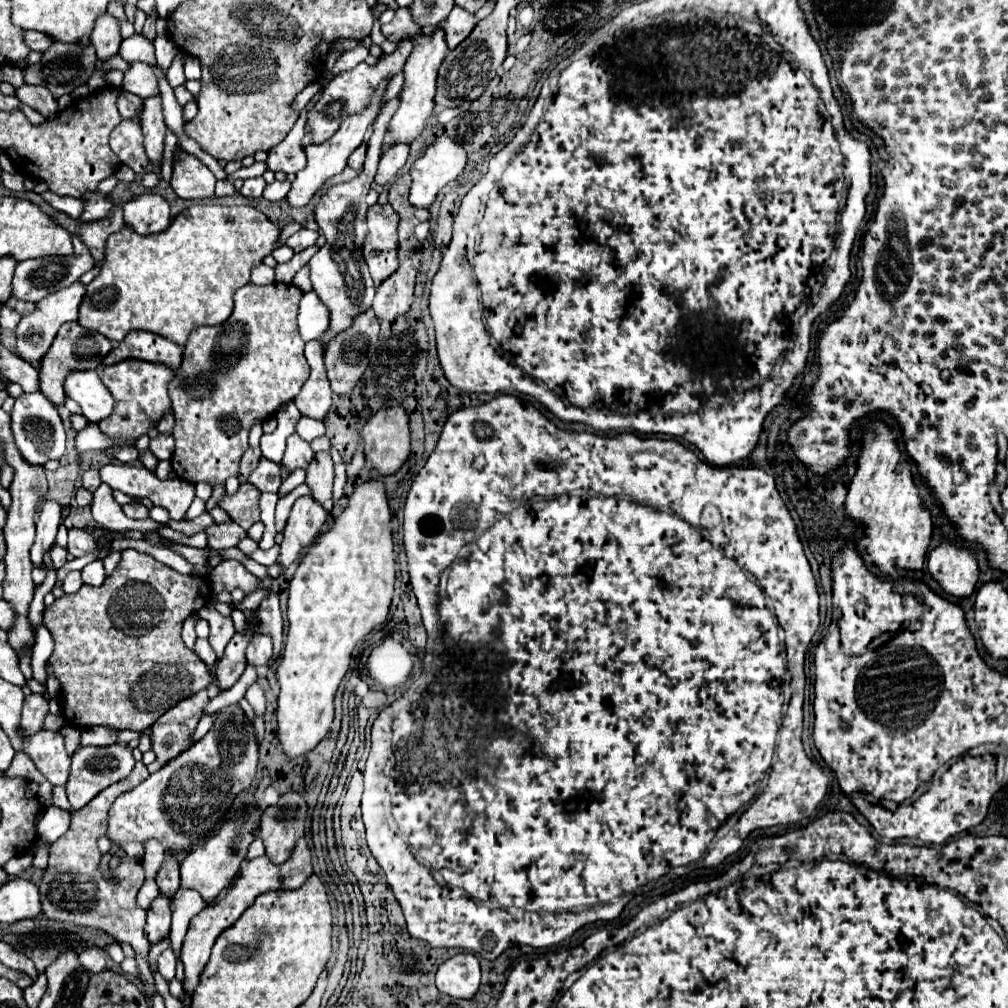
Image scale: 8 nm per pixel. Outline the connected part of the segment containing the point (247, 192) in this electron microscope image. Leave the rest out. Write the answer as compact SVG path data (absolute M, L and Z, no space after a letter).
M247 178L245 182L243 182L243 188L239 190L243 196L247 196L247 198L261 198L261 192L263 192L263 188L265 188L265 180L263 178Z

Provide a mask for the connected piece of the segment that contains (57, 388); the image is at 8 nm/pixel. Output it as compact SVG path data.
M71 322L71 324L63 324L57 332L57 338L53 340L47 356L43 356L41 360L41 372L39 372L39 386L41 392L55 404L63 404L65 400L65 392L63 392L63 380L65 374L71 370L95 370L101 360L107 356L107 352L111 350L111 340L103 338L101 332L91 332L89 328L83 328L79 322Z

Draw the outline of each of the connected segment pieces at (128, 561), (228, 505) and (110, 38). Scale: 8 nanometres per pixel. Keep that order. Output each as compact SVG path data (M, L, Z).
M123 550L121 562L101 586L83 584L75 594L57 598L43 612L43 622L49 628L55 648L47 660L47 672L53 672L61 682L61 714L71 726L91 728L107 726L113 730L147 730L163 712L177 702L205 690L211 684L209 668L181 640L183 620L205 604L201 584L209 582L203 576L183 576L173 568L157 562L149 554Z
M241 484L235 496L223 496L219 506L237 522L241 528L251 528L251 524L259 522L259 488L251 488L251 484Z
M103 14L99 16L99 20L95 22L93 34L91 34L91 44L97 50L97 58L99 60L109 60L119 52L119 44L121 44L121 34L119 34L119 24L113 16Z

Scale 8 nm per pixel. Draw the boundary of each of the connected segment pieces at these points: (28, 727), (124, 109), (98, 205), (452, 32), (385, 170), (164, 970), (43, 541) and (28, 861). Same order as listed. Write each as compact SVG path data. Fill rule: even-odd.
M29 694L23 704L23 716L21 716L21 728L23 736L35 734L43 728L43 718L47 714L47 698L39 694Z
M119 90L119 100L117 100L117 108L119 108L119 114L123 118L133 118L137 114L139 108L143 108L143 100L127 90ZM133 100L133 102L131 102Z
M87 192L83 198L87 200L87 204L85 204L85 210L83 210L79 220L99 220L99 218L105 218L111 212L111 208L113 208L113 204L109 202L109 196L105 196L105 194Z
M455 6L443 24L445 26L445 42L447 42L449 50L453 50L459 42L463 42L471 34L475 24L477 24L477 18L473 14L469 14L461 6Z
M391 144L379 160L379 170L375 174L375 182L379 186L389 184L397 176L397 172L405 166L407 156L409 156L409 144Z
M167 948L161 956L159 956L159 974L167 980L167 982L171 982L173 978L175 978L175 954L173 954L173 950L171 948Z
M43 502L41 516L37 520L37 536L31 548L31 562L33 566L43 564L43 554L55 544L57 528L61 524L61 508L57 502Z
M22 854L17 856L19 857L14 856L3 867L10 877L19 876L20 874L22 874L22 872L25 872L33 866L34 855Z

